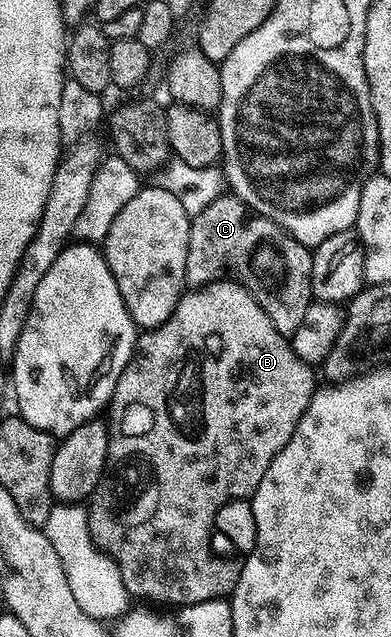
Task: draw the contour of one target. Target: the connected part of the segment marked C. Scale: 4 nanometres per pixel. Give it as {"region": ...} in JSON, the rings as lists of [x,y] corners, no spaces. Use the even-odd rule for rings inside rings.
{"region":[[[233,194],[219,196],[192,217],[189,249],[186,250],[186,280],[187,284],[199,287],[216,279],[211,272],[221,272],[239,282],[258,281],[260,270],[253,265],[258,262],[259,247],[268,248],[277,259],[283,263],[281,273],[286,279],[285,294],[280,300],[277,310],[277,322],[284,326],[294,326],[301,322],[305,310],[313,303],[311,295],[311,253],[308,245],[297,242],[288,236],[282,228],[278,228],[272,220],[264,216],[252,215],[243,201]]]}

